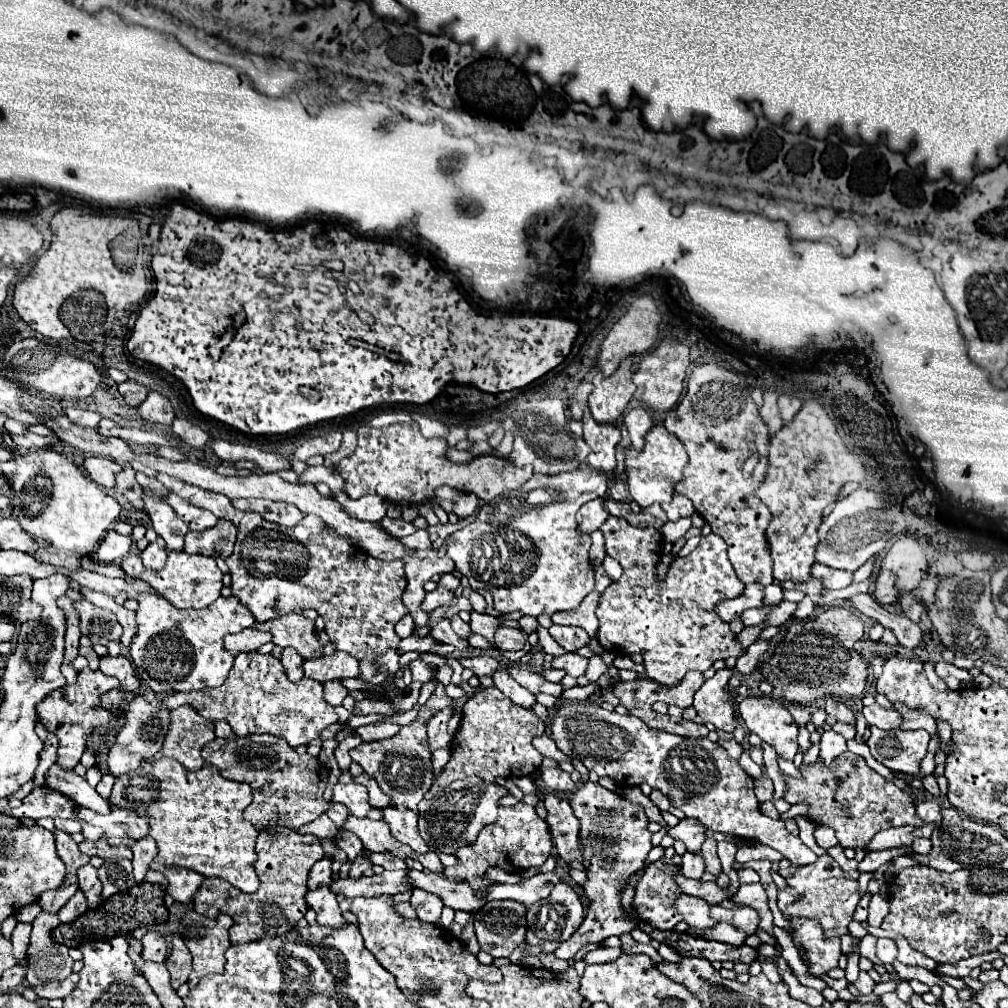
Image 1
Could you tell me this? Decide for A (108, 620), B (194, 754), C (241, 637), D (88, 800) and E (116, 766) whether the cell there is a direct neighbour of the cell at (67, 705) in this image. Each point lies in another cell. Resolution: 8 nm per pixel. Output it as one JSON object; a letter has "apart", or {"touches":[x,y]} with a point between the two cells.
{"A":"apart","B":"apart","C":"apart","D":{"touches":[62,768]},"E":"apart"}

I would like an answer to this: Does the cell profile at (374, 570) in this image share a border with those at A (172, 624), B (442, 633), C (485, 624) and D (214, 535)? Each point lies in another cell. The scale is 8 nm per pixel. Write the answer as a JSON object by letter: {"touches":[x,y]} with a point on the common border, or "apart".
{"A":{"touches":[244,606]},"B":"apart","C":"apart","D":{"touches":[235,535]}}

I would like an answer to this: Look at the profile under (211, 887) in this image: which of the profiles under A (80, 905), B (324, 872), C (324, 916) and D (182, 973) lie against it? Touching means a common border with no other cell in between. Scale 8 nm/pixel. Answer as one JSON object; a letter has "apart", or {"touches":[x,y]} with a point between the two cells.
{"A":"apart","B":{"touches":[308,873]},"C":{"touches":[305,899]},"D":"apart"}

